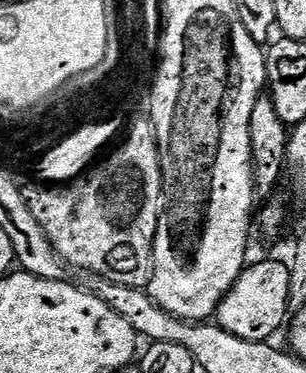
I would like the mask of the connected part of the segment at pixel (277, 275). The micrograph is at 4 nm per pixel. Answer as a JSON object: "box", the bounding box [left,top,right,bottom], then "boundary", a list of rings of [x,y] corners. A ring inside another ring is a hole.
{"box":[214,260,289,342],"boundary":[[[260,260],[257,264],[249,263],[241,272],[234,286],[224,295],[224,301],[216,308],[214,320],[222,330],[238,338],[250,342],[268,342],[284,323],[289,323],[289,300],[289,265],[280,260]]]}

